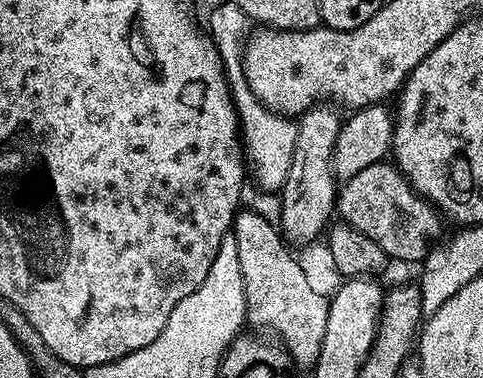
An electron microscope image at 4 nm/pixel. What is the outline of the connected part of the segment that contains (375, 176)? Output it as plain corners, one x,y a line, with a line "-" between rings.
390,161
368,165
368,169
356,173
356,177
345,180
338,193
336,215
341,222
365,235
406,235
406,259
414,265
421,264
443,238
444,219
438,208
418,194

